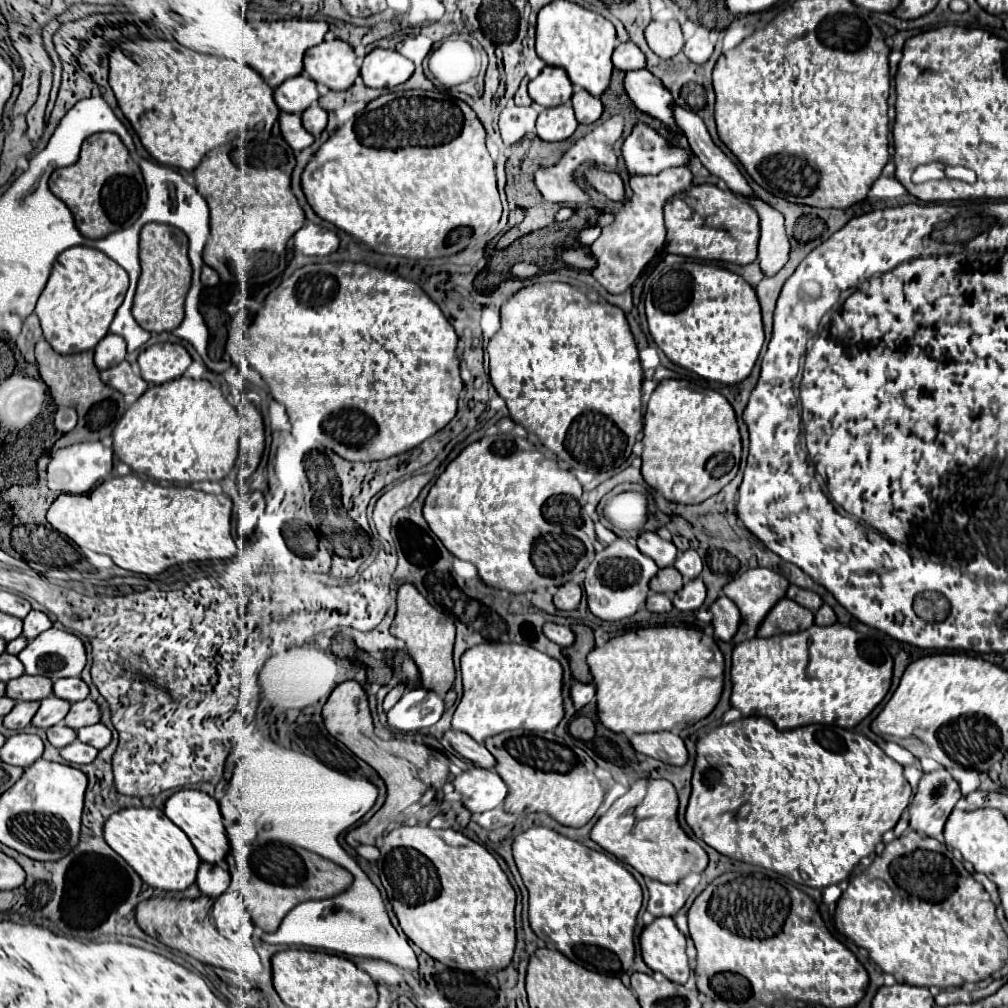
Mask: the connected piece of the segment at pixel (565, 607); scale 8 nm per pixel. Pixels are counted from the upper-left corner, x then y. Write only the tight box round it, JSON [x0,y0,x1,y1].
[554,583,582,611]

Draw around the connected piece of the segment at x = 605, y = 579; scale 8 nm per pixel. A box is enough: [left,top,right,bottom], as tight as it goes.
[584,539,658,621]

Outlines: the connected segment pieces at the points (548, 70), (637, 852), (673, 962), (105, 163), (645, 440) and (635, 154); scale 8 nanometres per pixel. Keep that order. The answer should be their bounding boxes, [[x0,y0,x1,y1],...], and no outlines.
[[528,67,572,107],[590,779,708,883],[638,917,690,983],[48,133,146,239],[642,379,742,503],[622,125,690,175]]

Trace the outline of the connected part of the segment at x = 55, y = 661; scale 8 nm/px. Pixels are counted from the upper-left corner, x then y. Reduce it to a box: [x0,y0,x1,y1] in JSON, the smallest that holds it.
[18,627,86,681]

